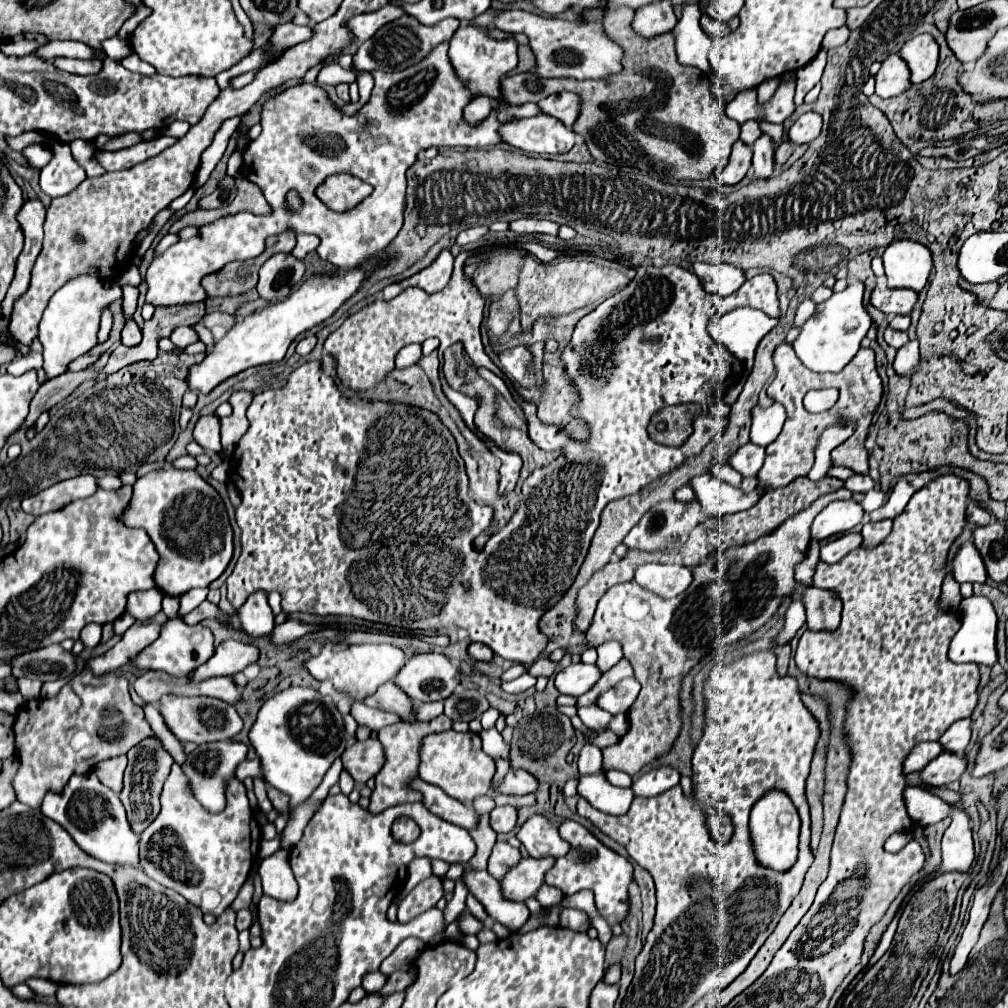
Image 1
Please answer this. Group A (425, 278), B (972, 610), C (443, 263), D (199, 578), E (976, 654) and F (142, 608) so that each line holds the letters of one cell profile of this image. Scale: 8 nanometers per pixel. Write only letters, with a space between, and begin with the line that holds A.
A C
B E
D
F

